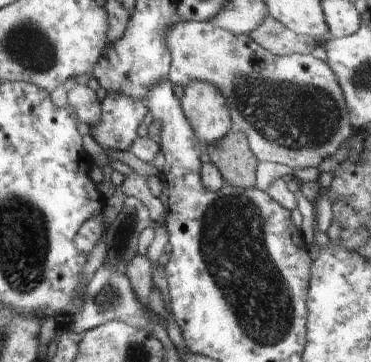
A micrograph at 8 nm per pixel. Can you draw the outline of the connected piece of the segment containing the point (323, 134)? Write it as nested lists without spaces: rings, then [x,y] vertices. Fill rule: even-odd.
[[[199,20],[173,24],[166,33],[166,46],[170,53],[168,79],[183,87],[195,80],[216,85],[225,96],[233,127],[247,136],[248,146],[258,161],[273,161],[291,169],[317,168],[323,159],[335,155],[352,135],[348,107],[335,72],[327,62],[312,54],[273,55],[248,34],[233,35],[209,21]]]

